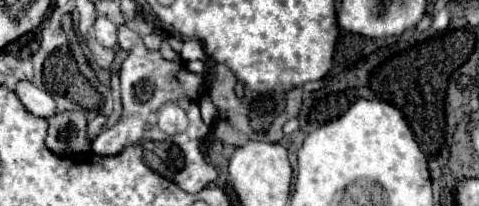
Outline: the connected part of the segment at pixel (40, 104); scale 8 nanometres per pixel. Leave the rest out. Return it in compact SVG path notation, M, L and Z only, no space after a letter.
M20 80L16 84L16 96L28 108L28 112L32 112L34 116L48 118L48 116L56 114L56 102L52 100L52 96L46 90L36 88L28 80Z

